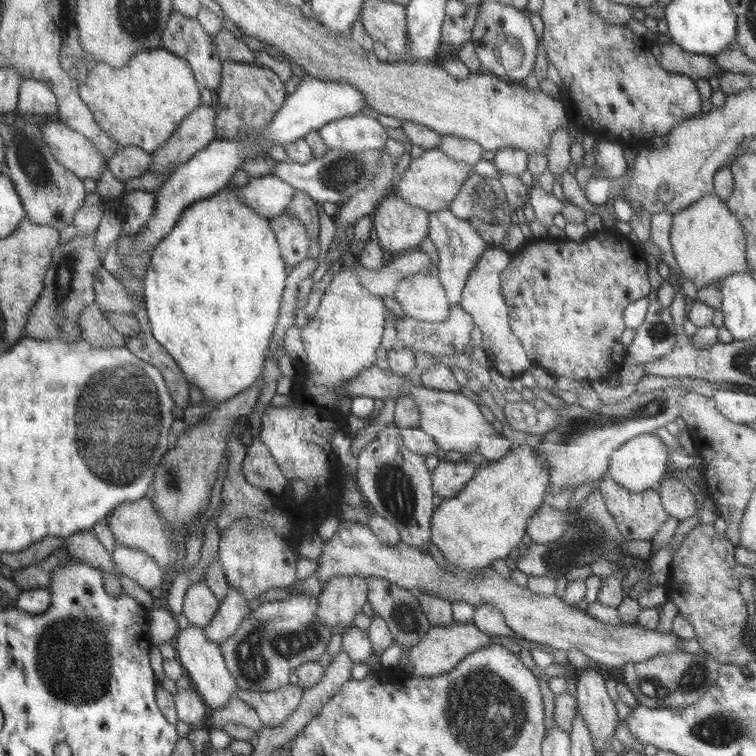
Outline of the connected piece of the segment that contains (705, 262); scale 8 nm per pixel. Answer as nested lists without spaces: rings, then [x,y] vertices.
[[[715,192],[674,214],[670,242],[673,256],[682,271],[682,278],[692,280],[698,289],[710,284],[715,285],[730,274],[749,270],[744,228],[727,202]]]

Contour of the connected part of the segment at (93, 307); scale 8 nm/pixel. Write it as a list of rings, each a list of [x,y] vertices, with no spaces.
[[[95,302],[80,312],[79,327],[82,340],[88,342],[92,348],[111,349],[124,346],[124,336],[108,323],[104,311]]]

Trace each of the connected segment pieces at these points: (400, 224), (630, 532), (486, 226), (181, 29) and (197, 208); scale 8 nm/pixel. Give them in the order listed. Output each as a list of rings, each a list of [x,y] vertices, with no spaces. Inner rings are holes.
[[[389,194],[372,214],[374,238],[393,256],[417,248],[428,236],[428,214],[400,196]]]
[[[610,475],[602,476],[598,480],[598,488],[602,496],[606,498],[607,508],[611,511],[616,520],[616,526],[620,535],[626,540],[652,541],[660,526],[670,518],[663,504],[660,503],[660,492],[657,489],[650,489],[644,492],[630,492],[627,488],[616,483]]]
[[[471,173],[468,179],[464,182],[459,195],[455,200],[452,200],[448,208],[454,216],[468,221],[474,227],[488,245],[502,247],[506,240],[506,230],[510,226],[512,220],[512,206],[510,201],[506,200],[507,194],[504,194],[501,182],[498,178],[483,177],[476,173]]]
[[[173,10],[163,31],[161,46],[187,60],[191,64],[191,69],[195,72],[196,80],[204,88],[216,92],[221,86],[223,64],[216,55],[215,45],[212,44],[212,36],[204,30],[204,27],[200,25],[196,18],[184,16],[183,13]]]
[[[230,182],[223,190],[220,190],[211,198],[193,203],[183,213],[183,216],[180,216],[179,222],[175,224],[167,238],[162,240],[152,250],[150,265],[148,265],[148,270],[143,280],[145,285],[144,305],[147,310],[152,336],[164,349],[171,353],[172,358],[176,360],[180,369],[184,371],[184,375],[186,375],[186,379],[190,381],[190,384],[198,386],[200,393],[204,395],[202,406],[212,405],[214,408],[218,407],[222,401],[231,399],[242,391],[248,390],[256,383],[256,379],[263,376],[263,371],[269,358],[272,332],[274,332],[274,326],[278,322],[278,310],[282,310],[280,308],[280,300],[282,300],[284,282],[286,282],[286,276],[289,275],[288,270],[286,270],[286,261],[284,261],[284,256],[280,253],[280,244],[278,244],[278,238],[276,238],[274,229],[272,229],[270,219],[258,215],[255,210],[241,202],[241,198],[237,194],[237,190],[240,187],[236,183]]]

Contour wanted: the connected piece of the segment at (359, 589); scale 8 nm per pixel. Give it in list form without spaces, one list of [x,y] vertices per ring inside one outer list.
[[[358,576],[332,578],[317,597],[319,622],[332,634],[335,630],[353,627],[357,616],[366,604],[367,580]]]

